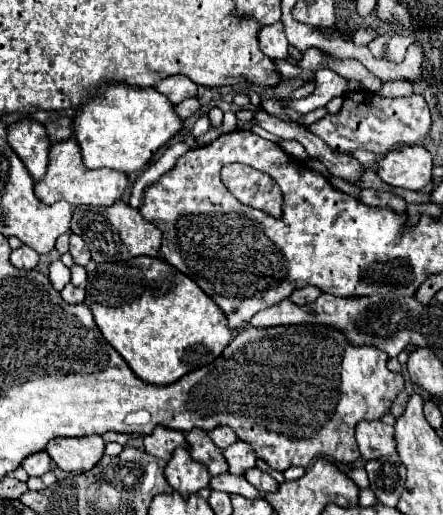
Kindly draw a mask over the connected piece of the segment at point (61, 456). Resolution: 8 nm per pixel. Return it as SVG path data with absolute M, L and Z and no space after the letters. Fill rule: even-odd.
M102 436L84 438L54 438L46 444L52 462L66 472L86 472L104 456Z

